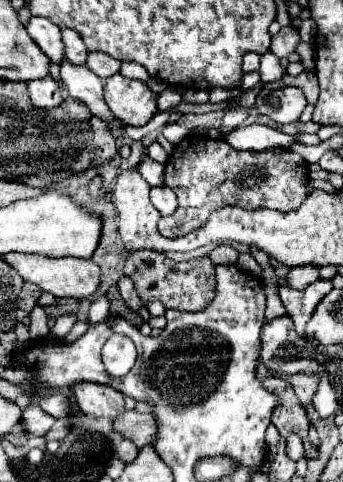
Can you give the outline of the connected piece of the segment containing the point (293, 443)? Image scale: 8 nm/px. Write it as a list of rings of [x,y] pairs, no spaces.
[[[291,434],[287,438],[287,456],[291,460],[295,460],[295,462],[303,458],[303,442],[301,442],[301,438],[297,434]]]

